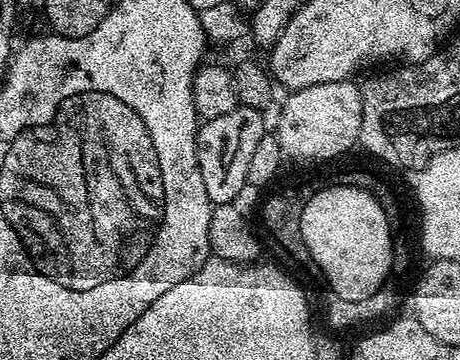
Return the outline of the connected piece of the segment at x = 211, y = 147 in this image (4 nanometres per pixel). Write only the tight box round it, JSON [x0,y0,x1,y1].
[198,105,265,203]

